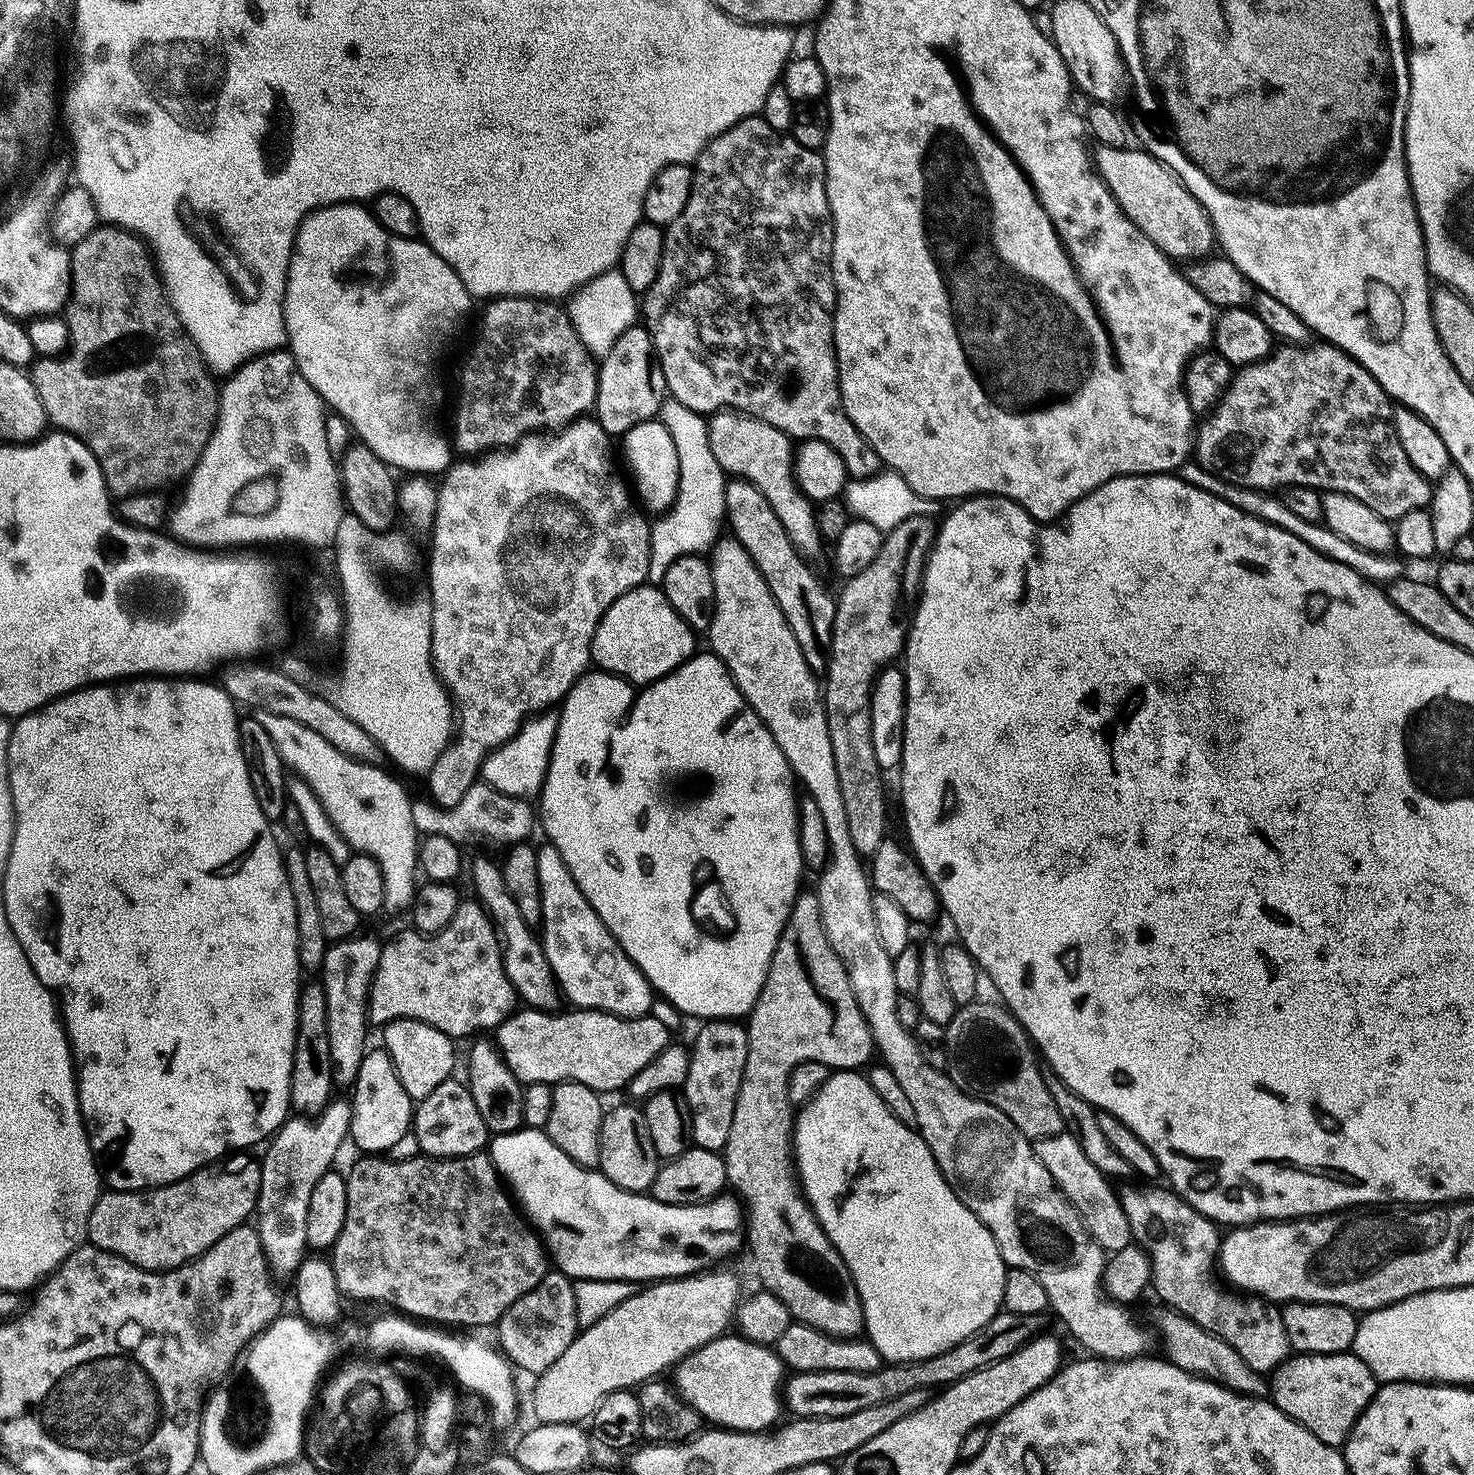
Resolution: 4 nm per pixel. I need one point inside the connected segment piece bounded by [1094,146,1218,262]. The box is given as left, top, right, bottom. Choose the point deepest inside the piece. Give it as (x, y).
(1158, 202)

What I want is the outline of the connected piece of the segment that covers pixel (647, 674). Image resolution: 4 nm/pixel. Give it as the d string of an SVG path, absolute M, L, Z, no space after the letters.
M645 586L627 592L608 613L596 631L592 643L593 663L609 675L639 686L659 681L677 670L697 653L697 633L679 616L659 587Z

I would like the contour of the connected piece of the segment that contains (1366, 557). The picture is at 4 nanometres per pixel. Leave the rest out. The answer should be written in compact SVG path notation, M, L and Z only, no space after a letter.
M1188 466L1183 469L1182 479L1186 483L1193 484L1196 488L1202 489L1203 492L1209 492L1226 502L1230 502L1238 510L1242 510L1251 516L1257 516L1260 520L1265 520L1267 524L1273 524L1290 534L1294 534L1294 538L1302 538L1302 542L1306 542L1306 546L1318 550L1326 558L1330 558L1342 566L1350 566L1350 570L1357 572L1363 580L1370 580L1377 586L1388 586L1391 585L1392 581L1399 580L1405 575L1403 566L1398 561L1392 560L1396 558L1391 555L1379 556L1373 552L1362 550L1358 546L1346 542L1346 538L1331 532L1324 524L1302 522L1302 518L1298 518L1295 514L1290 514L1290 510L1286 510L1283 499L1272 494L1253 492L1251 488L1239 488L1237 484L1227 484L1219 476L1213 476L1211 472L1205 472L1199 466L1193 468Z

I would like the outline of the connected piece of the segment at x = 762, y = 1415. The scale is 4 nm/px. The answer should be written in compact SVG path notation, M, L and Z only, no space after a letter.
M725 1334L692 1356L687 1356L675 1369L674 1375L674 1387L682 1399L694 1406L694 1410L698 1410L698 1414L717 1429L764 1434L781 1423L780 1410L782 1412L782 1389L786 1383L786 1369L780 1361L780 1355L767 1344L756 1344L753 1340L745 1340L739 1334Z

